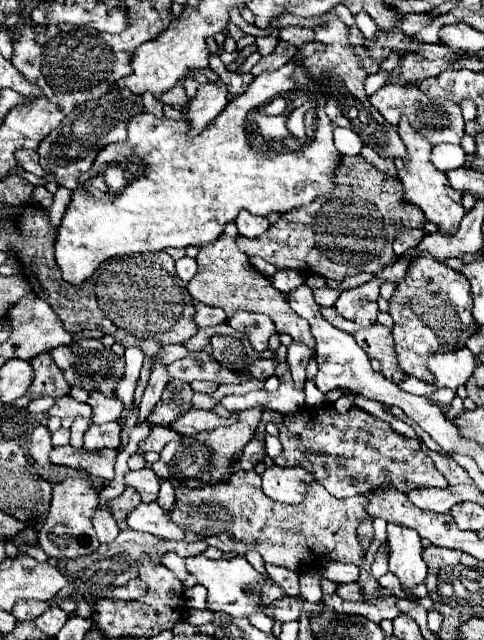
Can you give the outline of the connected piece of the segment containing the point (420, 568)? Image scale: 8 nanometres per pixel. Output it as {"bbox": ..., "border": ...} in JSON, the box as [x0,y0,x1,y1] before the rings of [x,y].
{"bbox":[388,525,426,603],"border":[[[388,525],[388,545],[390,545],[390,559],[388,559],[388,565],[390,565],[390,571],[400,579],[400,585],[404,587],[404,591],[406,591],[406,595],[410,595],[410,601],[412,603],[418,603],[418,599],[412,595],[412,593],[408,593],[408,589],[410,587],[416,587],[416,585],[420,585],[420,583],[424,583],[424,579],[426,579],[426,563],[422,561],[422,545],[420,545],[420,535],[414,531],[414,529],[408,529],[408,527],[398,527],[398,525]]]}

